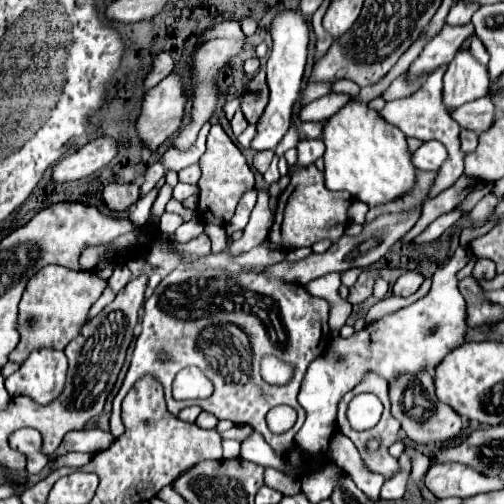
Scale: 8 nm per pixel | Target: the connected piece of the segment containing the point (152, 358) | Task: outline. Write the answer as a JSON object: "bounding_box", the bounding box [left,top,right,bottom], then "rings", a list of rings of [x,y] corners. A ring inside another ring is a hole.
{"bounding_box":[110,268,330,476],"rings":[[[176,268],[156,286],[154,294],[144,302],[142,334],[136,340],[130,368],[122,382],[120,392],[114,398],[114,408],[110,416],[110,432],[114,438],[124,434],[124,424],[120,420],[120,404],[128,390],[142,378],[152,376],[164,386],[166,406],[170,414],[186,406],[200,406],[204,412],[214,414],[218,420],[232,420],[234,424],[254,426],[256,432],[272,446],[272,450],[284,458],[290,476],[300,476],[309,471],[306,458],[323,463],[321,454],[310,455],[296,442],[294,436],[304,422],[304,410],[300,408],[296,394],[308,364],[318,358],[330,340],[328,328],[328,302],[312,296],[300,284],[286,284],[278,280],[264,278],[256,270],[184,270]],[[158,352],[168,352],[170,362],[158,362]],[[266,354],[274,354],[284,362],[292,362],[296,372],[292,380],[284,386],[268,384],[260,376],[260,362]],[[186,366],[196,366],[206,372],[214,384],[214,394],[206,400],[184,400],[176,402],[170,394],[170,384],[178,370]],[[288,404],[298,410],[298,420],[292,430],[284,434],[272,434],[266,428],[264,414],[278,406]]]}

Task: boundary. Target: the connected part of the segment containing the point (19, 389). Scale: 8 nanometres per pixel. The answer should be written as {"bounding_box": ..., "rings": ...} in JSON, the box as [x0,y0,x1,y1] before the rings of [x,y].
{"bounding_box":[6,348,66,404],"rings":[[[48,348],[36,350],[18,372],[6,378],[6,390],[10,396],[28,396],[38,404],[48,404],[62,392],[66,368],[64,352]]]}

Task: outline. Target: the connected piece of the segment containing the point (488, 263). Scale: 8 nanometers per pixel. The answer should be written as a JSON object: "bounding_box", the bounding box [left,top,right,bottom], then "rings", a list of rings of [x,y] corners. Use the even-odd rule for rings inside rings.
{"bounding_box":[472,258,496,280],"rings":[[[486,258],[476,260],[472,276],[478,280],[492,280],[496,276],[496,264],[492,260],[486,260]]]}

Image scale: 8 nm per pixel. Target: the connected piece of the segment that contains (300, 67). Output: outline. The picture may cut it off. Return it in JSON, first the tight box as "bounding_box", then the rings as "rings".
{"bounding_box":[252,10,308,150],"rings":[[[286,10],[278,14],[272,22],[272,40],[274,46],[268,54],[268,88],[270,88],[270,102],[258,120],[256,136],[252,140],[254,150],[274,150],[282,136],[288,132],[292,122],[292,108],[300,98],[302,90],[302,76],[306,66],[306,52],[308,52],[308,26],[306,20],[296,14],[294,10]]]}

